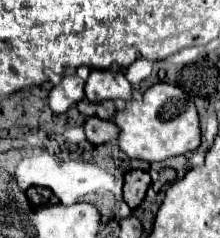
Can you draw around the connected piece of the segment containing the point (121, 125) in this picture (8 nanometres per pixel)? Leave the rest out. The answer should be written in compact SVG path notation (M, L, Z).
M154 83L144 92L142 101L128 101L122 111L116 111L112 121L120 129L120 149L132 159L142 159L148 163L164 161L168 157L190 153L200 145L196 105L180 87L170 83Z

